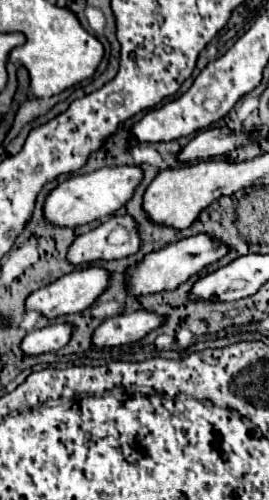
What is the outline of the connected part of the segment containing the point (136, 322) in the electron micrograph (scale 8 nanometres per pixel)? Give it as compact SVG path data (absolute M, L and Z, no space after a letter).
M139 310L133 314L121 314L105 320L95 332L91 342L99 348L103 346L123 346L141 340L147 332L155 330L163 318L155 312Z

